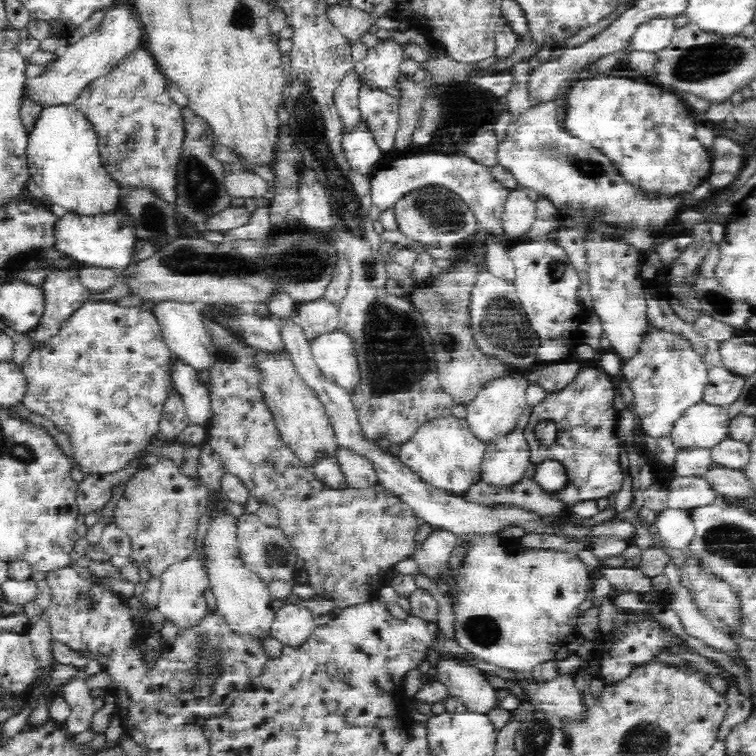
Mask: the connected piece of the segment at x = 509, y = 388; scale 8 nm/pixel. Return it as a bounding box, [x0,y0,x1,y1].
[466,374,530,443]

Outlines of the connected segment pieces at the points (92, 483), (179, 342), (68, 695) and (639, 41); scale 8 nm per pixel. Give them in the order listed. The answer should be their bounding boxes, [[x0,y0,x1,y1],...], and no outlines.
[[77,459,140,514],[152,301,216,370],[60,676,96,738],[632,18,675,53]]

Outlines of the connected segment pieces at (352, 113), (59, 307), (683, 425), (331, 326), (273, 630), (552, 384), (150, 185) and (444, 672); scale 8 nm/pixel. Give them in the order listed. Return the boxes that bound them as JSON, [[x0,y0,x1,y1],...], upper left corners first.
[[334,68,362,130],[30,266,90,348],[670,402,729,453],[297,295,339,338],[268,601,315,646],[538,358,586,393],[73,48,204,240],[437,658,499,714]]

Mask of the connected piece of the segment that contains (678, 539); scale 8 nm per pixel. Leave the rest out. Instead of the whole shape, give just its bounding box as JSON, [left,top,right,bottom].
[655,507,695,550]

